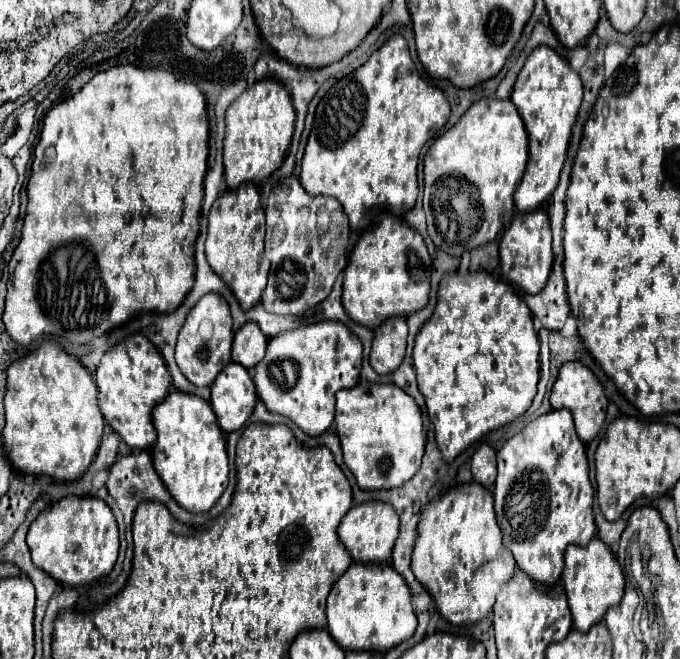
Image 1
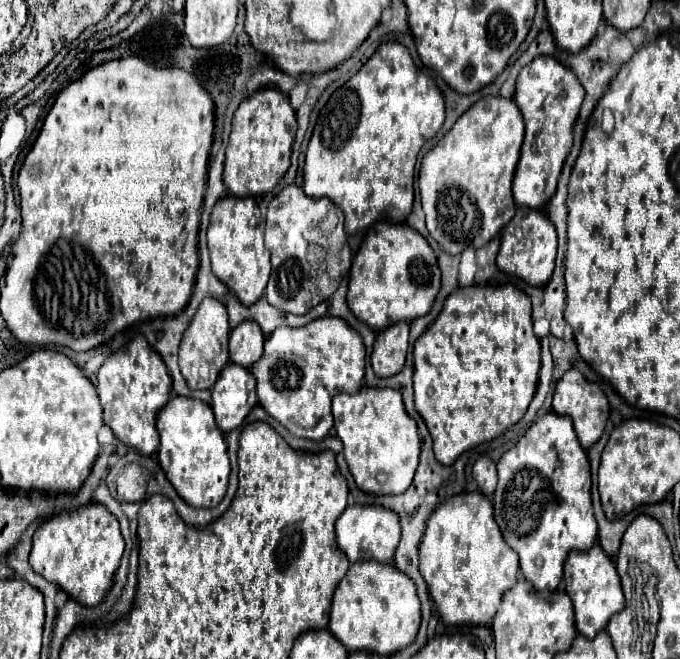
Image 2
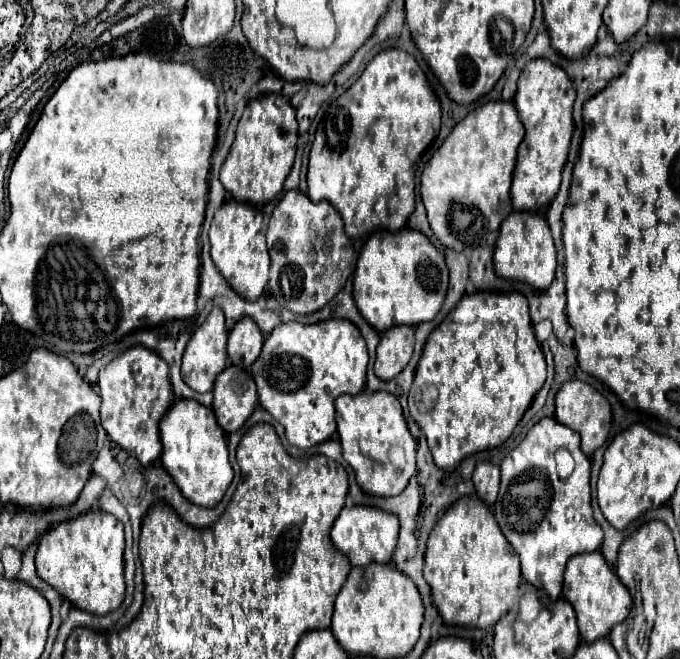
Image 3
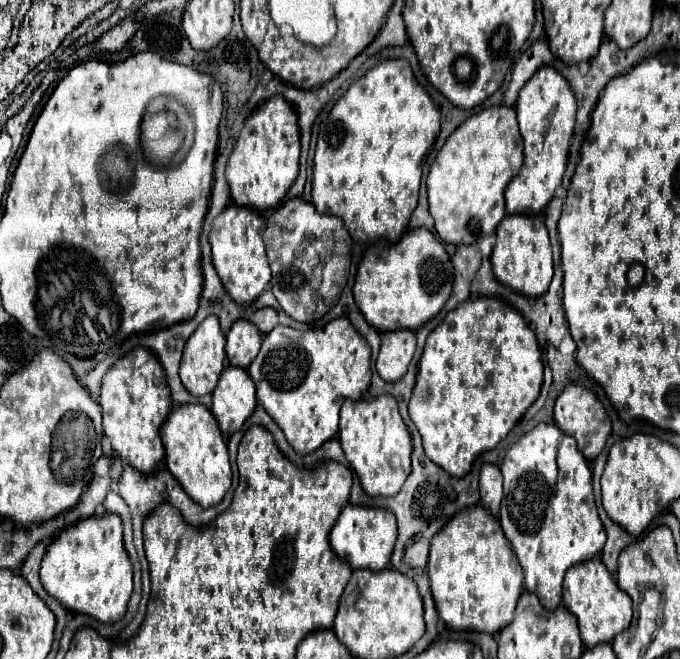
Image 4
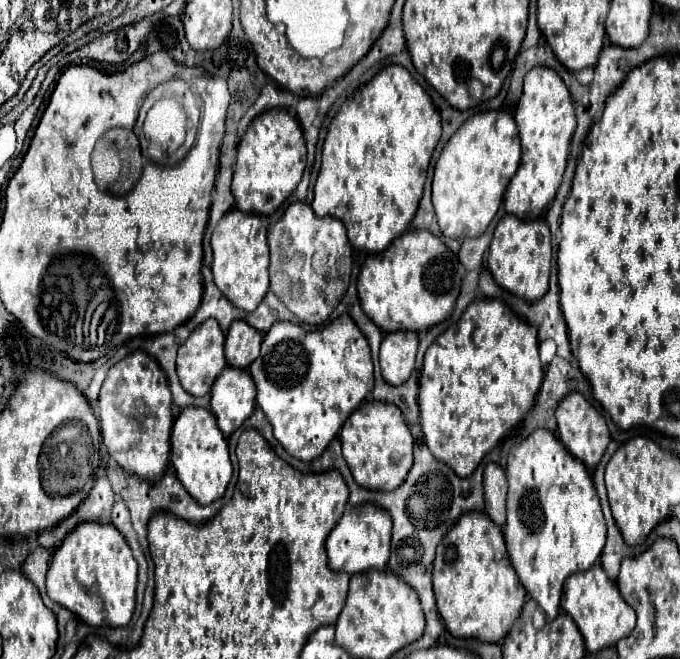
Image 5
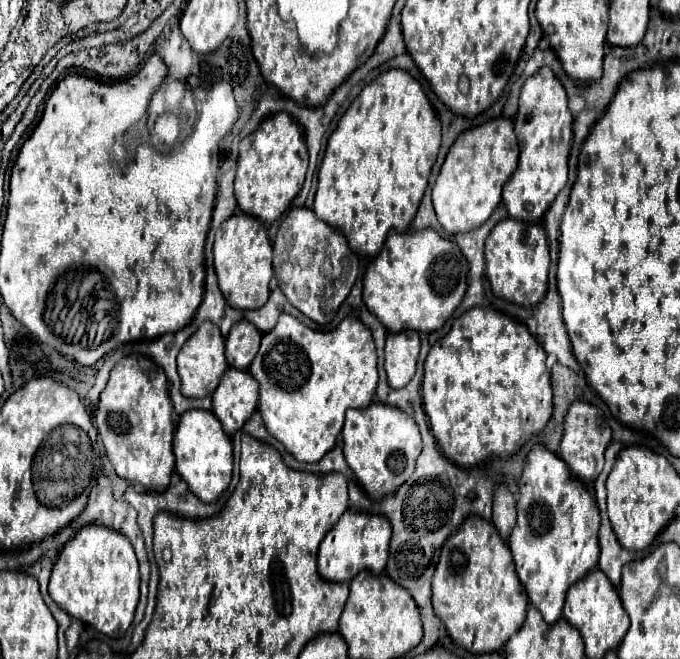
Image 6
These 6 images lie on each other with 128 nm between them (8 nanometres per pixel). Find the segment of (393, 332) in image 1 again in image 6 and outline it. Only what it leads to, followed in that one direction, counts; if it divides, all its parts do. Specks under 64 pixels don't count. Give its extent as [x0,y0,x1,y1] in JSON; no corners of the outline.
[384,330,420,388]

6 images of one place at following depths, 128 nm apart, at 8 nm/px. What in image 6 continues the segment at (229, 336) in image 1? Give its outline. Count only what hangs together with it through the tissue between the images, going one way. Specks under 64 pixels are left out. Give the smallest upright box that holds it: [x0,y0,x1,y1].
[178,322,228,398]

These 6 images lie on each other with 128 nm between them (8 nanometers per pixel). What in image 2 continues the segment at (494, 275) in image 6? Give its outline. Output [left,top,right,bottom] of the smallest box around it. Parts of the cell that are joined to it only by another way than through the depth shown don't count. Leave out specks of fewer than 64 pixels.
[496,208,556,286]

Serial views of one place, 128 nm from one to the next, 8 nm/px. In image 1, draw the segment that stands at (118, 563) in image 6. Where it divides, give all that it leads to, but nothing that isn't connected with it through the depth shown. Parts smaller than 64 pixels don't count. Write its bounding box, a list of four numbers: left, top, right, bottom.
[26,496,118,586]

